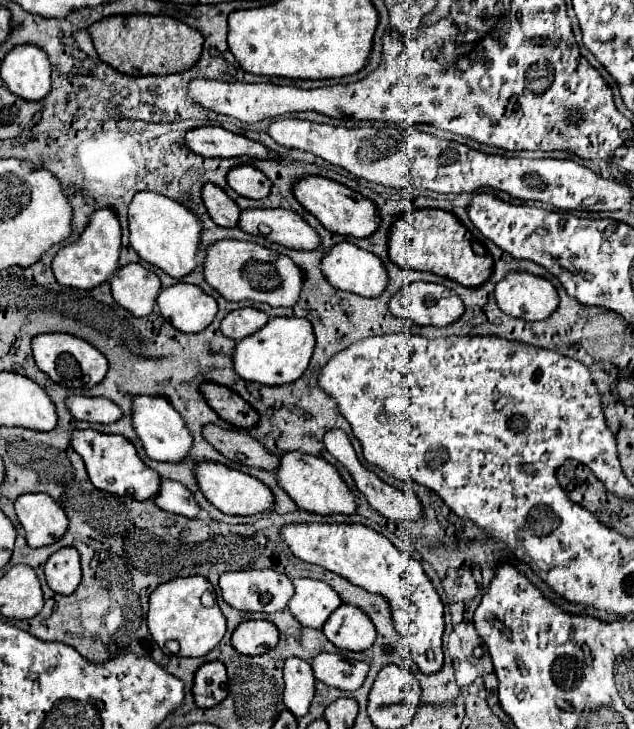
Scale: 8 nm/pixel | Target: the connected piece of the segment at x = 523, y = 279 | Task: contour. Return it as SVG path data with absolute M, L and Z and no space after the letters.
M509 273L495 289L495 297L499 309L511 317L519 317L523 321L543 321L559 307L559 293L551 281L543 277L535 277L529 273Z

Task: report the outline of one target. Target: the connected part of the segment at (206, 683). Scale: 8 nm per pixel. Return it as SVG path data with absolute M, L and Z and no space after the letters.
M221 661L203 663L195 673L195 685L193 685L197 707L219 705L227 697L225 683L227 683L227 673Z

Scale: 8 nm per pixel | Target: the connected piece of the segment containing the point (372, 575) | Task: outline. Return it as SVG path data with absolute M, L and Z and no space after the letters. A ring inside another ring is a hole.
M287 525L281 529L281 535L297 559L321 565L349 579L353 585L385 597L393 615L395 629L409 645L421 673L433 675L441 671L445 657L441 647L445 631L443 603L419 561L403 555L387 537L375 533L365 525Z

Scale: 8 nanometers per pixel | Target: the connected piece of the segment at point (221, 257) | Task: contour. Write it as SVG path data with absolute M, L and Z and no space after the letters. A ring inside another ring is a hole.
M223 239L209 247L205 259L205 281L227 301L259 301L271 307L291 307L301 297L303 271L287 257L253 241Z

